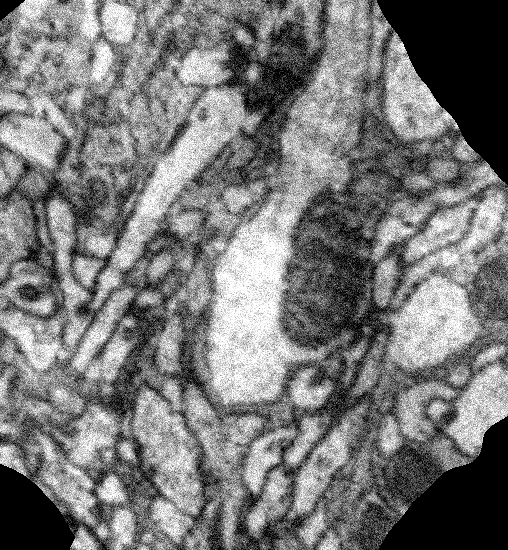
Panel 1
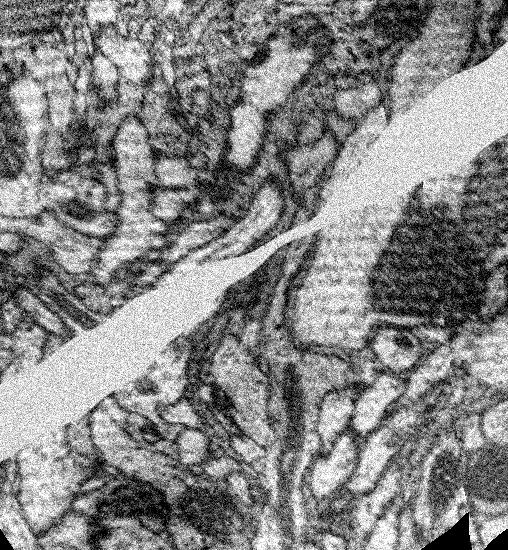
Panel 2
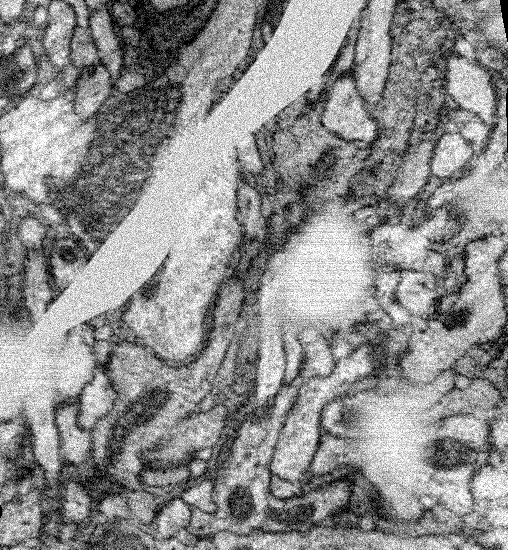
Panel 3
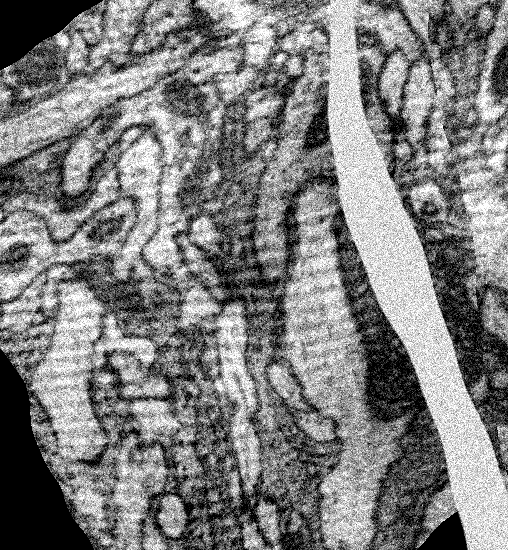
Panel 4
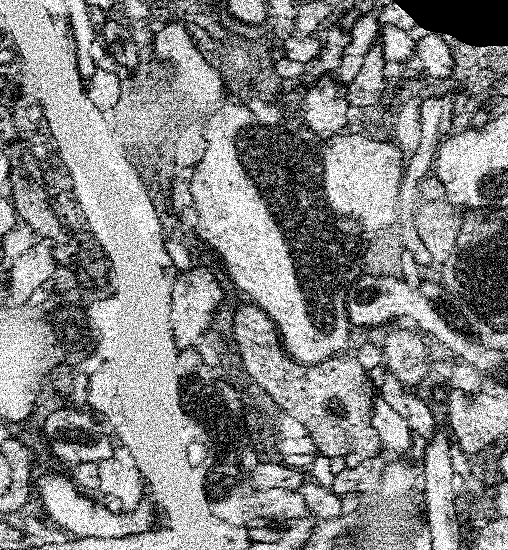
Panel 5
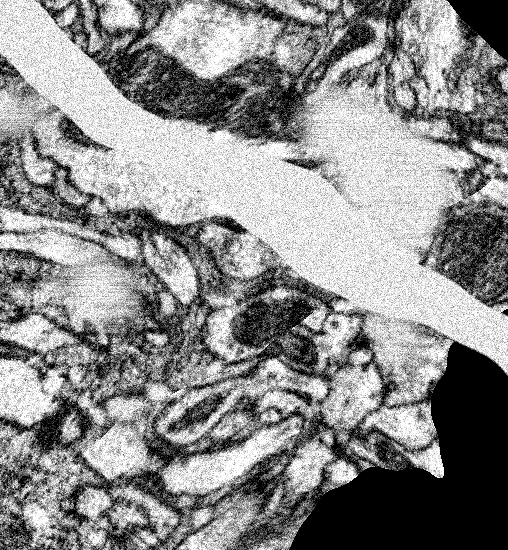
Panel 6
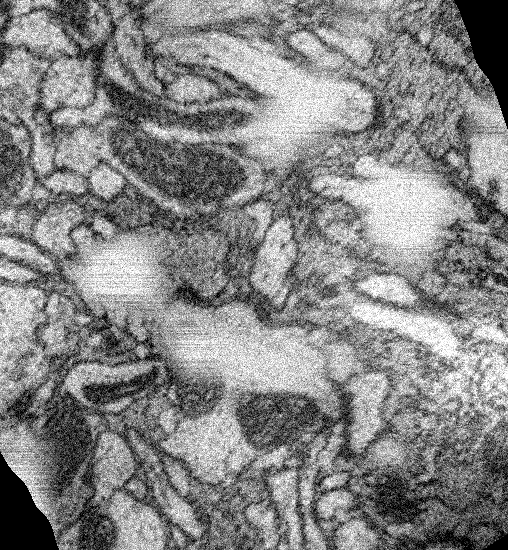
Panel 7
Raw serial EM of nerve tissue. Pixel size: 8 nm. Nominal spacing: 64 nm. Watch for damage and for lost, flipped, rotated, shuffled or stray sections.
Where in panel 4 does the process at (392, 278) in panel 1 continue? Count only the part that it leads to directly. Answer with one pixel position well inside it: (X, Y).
(504, 322)

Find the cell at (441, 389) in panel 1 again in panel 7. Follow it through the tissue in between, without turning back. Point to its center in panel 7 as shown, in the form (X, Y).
(114, 459)

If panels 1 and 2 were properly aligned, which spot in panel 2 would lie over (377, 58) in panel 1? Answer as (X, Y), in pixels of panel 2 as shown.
(482, 35)

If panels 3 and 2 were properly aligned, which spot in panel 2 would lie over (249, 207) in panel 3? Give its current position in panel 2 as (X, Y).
(329, 146)

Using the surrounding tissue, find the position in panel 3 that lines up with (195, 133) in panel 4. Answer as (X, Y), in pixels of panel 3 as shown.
(241, 464)

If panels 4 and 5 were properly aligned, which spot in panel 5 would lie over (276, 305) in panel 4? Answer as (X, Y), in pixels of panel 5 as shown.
(221, 274)

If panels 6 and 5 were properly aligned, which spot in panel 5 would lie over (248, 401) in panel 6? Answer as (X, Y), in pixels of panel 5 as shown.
(118, 472)

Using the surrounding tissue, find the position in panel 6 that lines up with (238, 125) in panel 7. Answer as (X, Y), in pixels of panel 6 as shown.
(206, 401)

